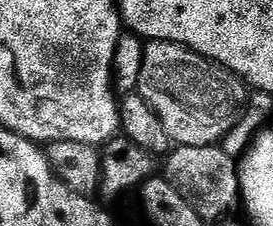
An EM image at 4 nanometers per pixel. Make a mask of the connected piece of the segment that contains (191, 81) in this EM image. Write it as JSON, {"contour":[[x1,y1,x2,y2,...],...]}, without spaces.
{"contour":[[152,40,145,47,145,62,137,93,165,122,172,141,179,146,218,145,243,116,249,86,225,66,189,50,183,44]]}

